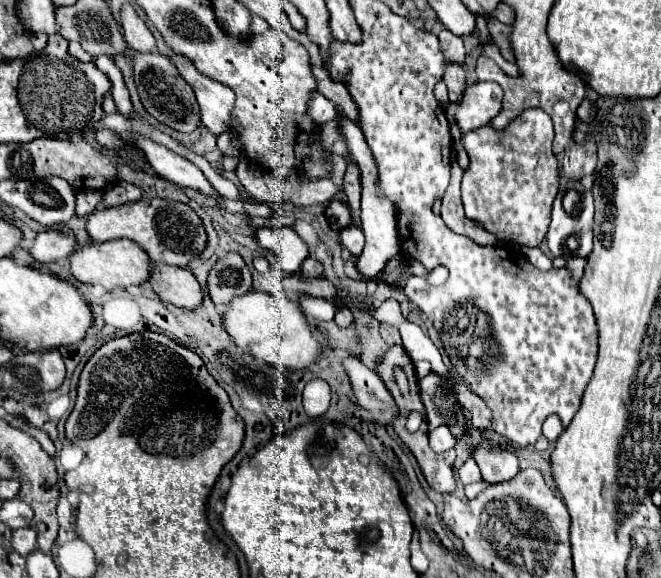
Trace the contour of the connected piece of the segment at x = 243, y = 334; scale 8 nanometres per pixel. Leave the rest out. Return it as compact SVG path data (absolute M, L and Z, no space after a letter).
M249 291L247 295L237 297L235 301L231 301L229 311L223 315L223 327L237 347L249 349L249 353L263 363L271 363L271 365L279 365L287 369L305 369L311 361L315 361L323 353L323 343L313 335L313 329L307 323L301 307L297 307L285 295L275 297L275 295L267 295L259 291Z

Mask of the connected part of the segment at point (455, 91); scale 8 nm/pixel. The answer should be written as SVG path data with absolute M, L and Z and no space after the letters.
M445 61L445 71L443 71L443 81L449 91L449 99L457 101L465 89L465 71L459 63Z

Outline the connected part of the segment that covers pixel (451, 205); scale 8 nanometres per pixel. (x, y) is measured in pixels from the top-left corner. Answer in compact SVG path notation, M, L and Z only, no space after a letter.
M453 163L451 165L451 183L441 201L441 219L445 221L445 225L449 229L453 229L455 233L467 235L469 239L473 239L479 245L495 245L499 241L495 235L491 235L489 231L483 231L483 227L479 227L479 223L471 223L471 219L465 217L463 203L461 203L461 177L463 177L463 171L461 171L459 163Z

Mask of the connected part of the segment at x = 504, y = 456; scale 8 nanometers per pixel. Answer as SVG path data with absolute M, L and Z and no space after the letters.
M481 439L481 443L473 449L473 459L479 463L483 481L487 483L511 481L519 473L517 455L493 447L487 439Z

